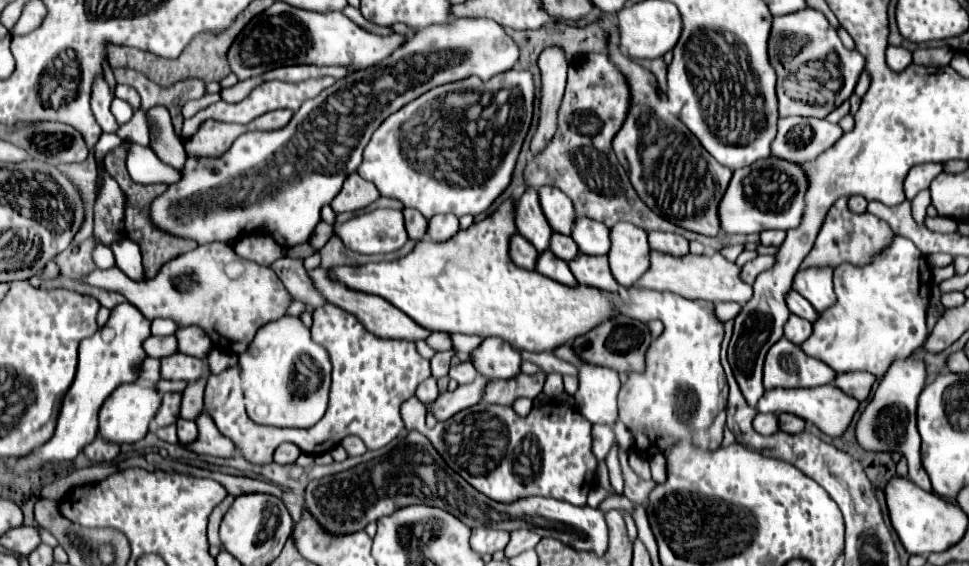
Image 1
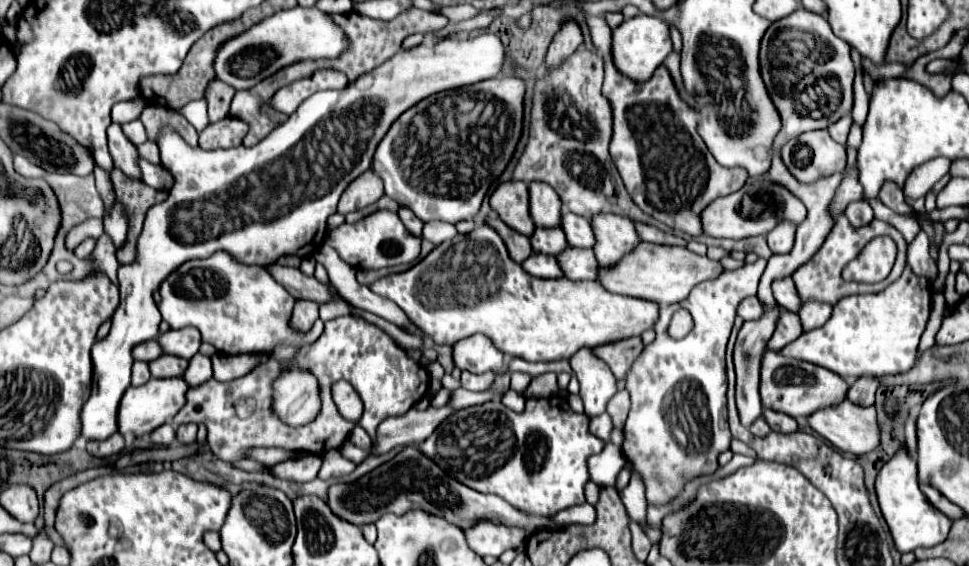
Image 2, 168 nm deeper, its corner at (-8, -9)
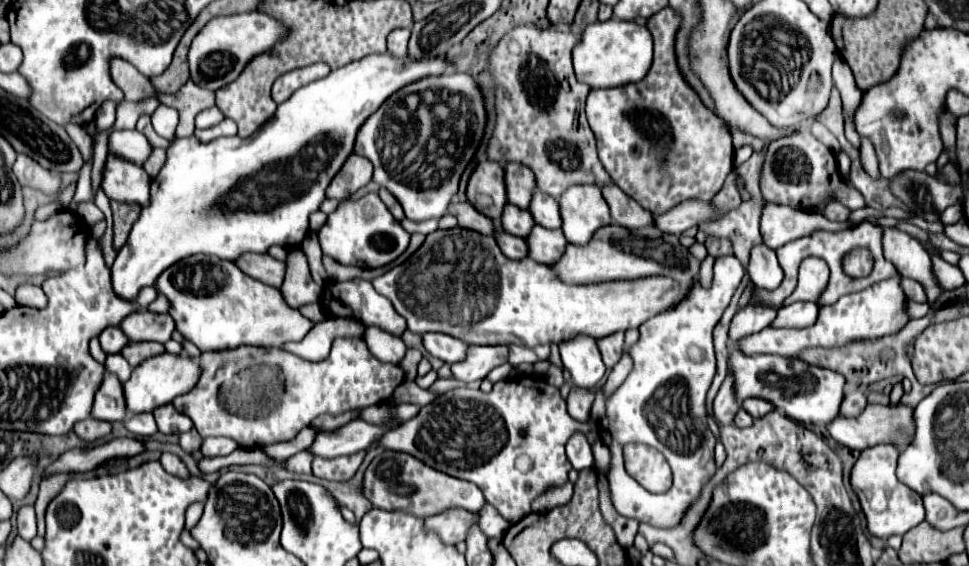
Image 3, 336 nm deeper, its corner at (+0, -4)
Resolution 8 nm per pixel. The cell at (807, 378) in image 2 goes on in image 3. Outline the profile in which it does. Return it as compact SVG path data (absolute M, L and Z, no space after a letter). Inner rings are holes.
M732 350L728 354L728 370L734 378L734 396L738 398L738 404L746 398L766 398L774 408L802 424L826 426L840 414L846 380L834 370L812 366L798 358L744 356L740 350Z

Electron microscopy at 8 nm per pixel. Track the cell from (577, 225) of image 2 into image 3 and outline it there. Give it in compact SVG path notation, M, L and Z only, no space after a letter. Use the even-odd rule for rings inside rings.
M534 190L528 212L532 214L534 222L544 226L544 228L560 228L560 212L558 212L558 202L550 198L548 194L542 194L542 190Z

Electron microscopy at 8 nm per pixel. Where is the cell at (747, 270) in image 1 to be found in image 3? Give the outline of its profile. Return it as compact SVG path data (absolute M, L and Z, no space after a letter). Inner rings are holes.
M718 256L710 290L696 284L676 308L656 314L640 326L640 338L628 350L634 368L606 400L606 420L600 418L598 422L600 440L610 450L608 484L618 514L656 528L674 528L682 522L690 502L698 498L704 484L714 476L716 438L706 424L706 392L716 374L712 330L742 276L744 268L738 258ZM628 442L648 444L666 456L674 478L668 492L652 494L632 480L622 462L622 446Z

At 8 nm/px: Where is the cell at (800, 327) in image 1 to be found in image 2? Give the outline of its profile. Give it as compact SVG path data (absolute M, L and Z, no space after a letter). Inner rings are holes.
M782 311L780 315L780 321L778 321L778 327L774 331L774 337L770 339L768 343L768 349L776 349L780 351L782 347L786 347L790 341L798 339L798 335L802 335L802 323L798 319L796 313L790 313L790 311Z

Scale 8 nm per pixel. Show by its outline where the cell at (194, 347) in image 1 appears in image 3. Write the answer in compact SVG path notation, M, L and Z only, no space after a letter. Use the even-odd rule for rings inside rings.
M136 310L128 314L120 322L120 330L132 340L132 342L142 342L142 340L154 340L154 342L166 342L172 338L174 330L174 320L170 314L154 314L150 310Z

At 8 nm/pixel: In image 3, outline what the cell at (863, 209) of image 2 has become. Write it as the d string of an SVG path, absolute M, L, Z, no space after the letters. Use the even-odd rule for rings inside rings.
M832 202L828 204L824 210L822 210L822 216L832 220L832 222L846 222L848 216L850 216L850 210L838 202Z

